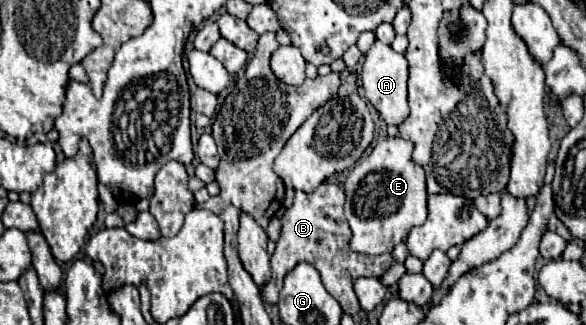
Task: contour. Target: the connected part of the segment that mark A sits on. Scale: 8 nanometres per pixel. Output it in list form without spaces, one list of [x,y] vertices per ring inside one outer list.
[[[375,41],[371,45],[371,49],[365,53],[361,81],[363,81],[365,97],[379,111],[379,115],[385,119],[385,123],[399,125],[409,115],[409,107],[407,107],[407,59],[401,53],[393,51],[391,45],[385,45],[381,41]]]

